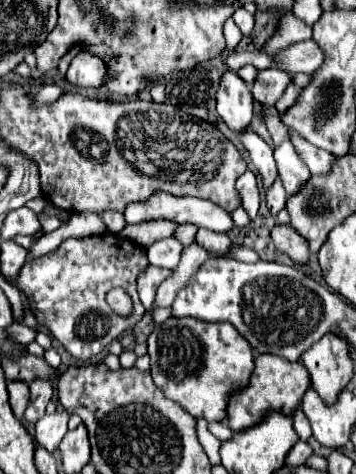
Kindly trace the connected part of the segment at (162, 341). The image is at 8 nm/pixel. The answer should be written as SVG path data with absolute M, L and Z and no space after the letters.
M168 318L158 324L148 336L148 356L150 356L150 374L154 384L166 394L166 398L178 402L194 418L204 416L208 422L226 420L226 394L248 384L248 378L254 370L254 352L252 346L234 330L230 324L220 322L202 322L196 318Z

